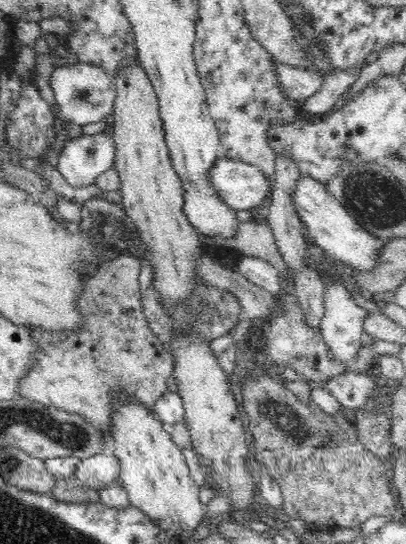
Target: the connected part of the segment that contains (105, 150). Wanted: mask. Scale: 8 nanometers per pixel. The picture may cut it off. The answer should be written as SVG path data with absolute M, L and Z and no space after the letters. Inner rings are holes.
M109 133L80 135L65 141L55 166L73 187L96 184L97 177L114 167L115 141Z

